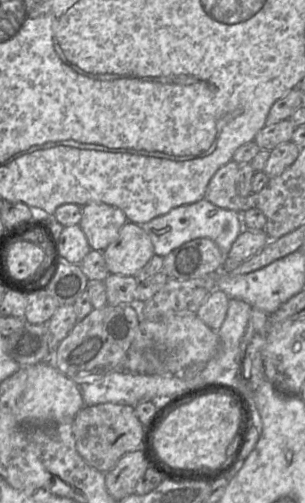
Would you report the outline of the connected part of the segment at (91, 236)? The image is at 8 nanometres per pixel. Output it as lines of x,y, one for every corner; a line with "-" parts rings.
89,203
82,207
79,223
91,250
104,251
128,222
124,212
106,203

